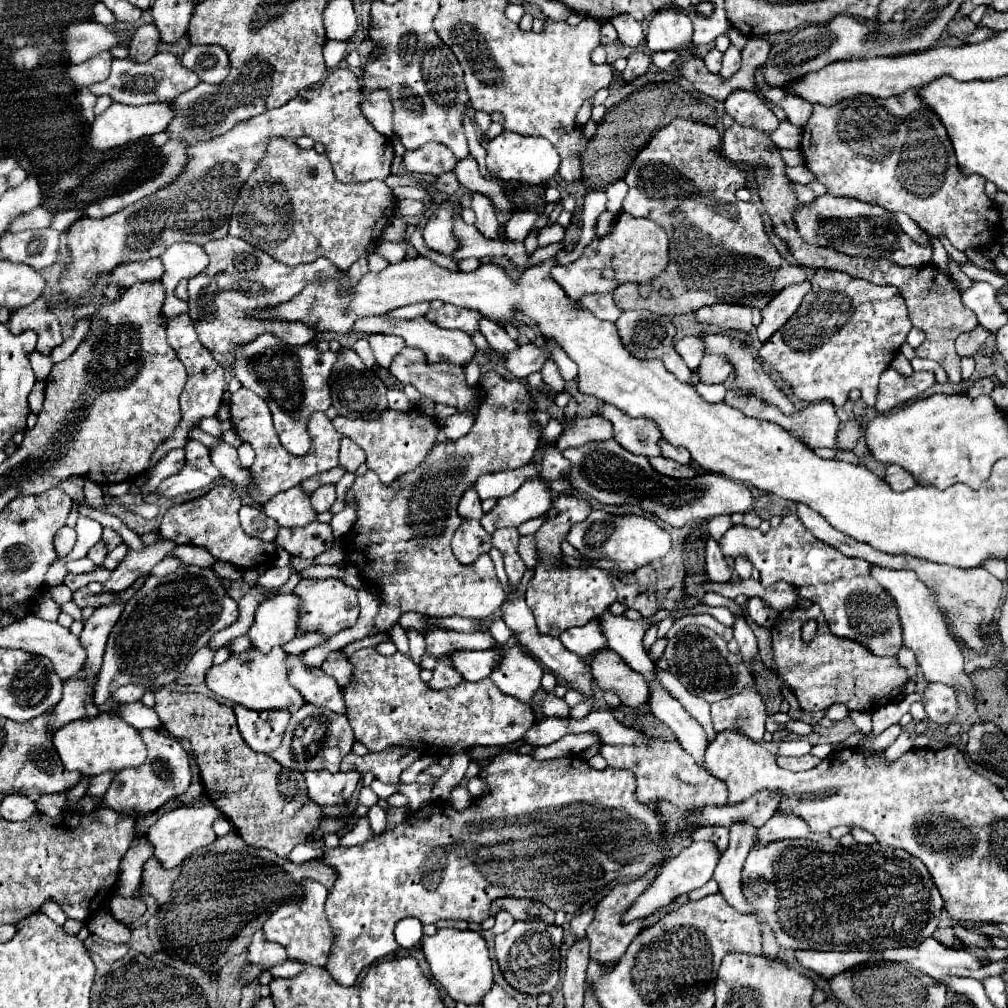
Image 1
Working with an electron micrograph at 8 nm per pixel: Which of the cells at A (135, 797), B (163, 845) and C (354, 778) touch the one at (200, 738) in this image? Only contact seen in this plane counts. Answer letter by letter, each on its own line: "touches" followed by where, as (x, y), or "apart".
A: touches (172, 735)
B: touches (214, 806)
C: touches (308, 794)

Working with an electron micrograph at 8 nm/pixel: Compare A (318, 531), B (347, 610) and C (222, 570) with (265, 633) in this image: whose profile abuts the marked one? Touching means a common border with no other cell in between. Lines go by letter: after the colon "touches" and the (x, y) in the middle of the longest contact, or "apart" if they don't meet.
A: apart
B: touches (298, 611)
C: apart

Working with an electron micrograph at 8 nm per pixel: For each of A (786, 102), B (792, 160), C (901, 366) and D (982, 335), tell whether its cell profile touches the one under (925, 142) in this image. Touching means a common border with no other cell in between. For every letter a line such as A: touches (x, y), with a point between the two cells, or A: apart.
A: touches (809, 117)
B: touches (802, 155)
C: apart
D: apart

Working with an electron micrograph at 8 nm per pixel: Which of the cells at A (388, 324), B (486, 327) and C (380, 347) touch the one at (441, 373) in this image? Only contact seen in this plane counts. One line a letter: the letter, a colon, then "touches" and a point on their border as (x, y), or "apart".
A: touches (433, 362)
B: apart
C: touches (395, 356)

